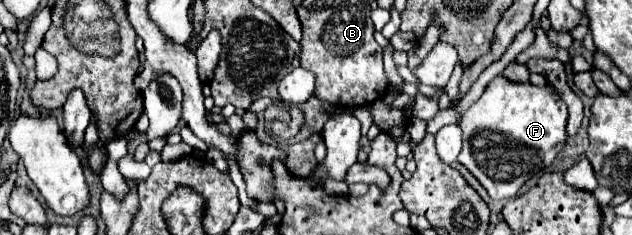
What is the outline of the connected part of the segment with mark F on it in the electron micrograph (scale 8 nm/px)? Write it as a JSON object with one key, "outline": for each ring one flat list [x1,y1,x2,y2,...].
{"outline":[[495,76,483,96,463,114,463,150,459,162,487,188,493,200,509,200,539,170,547,168,561,152,567,132,567,106,553,88,511,84]]}

